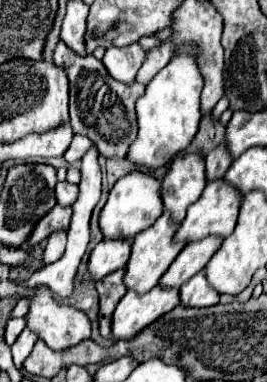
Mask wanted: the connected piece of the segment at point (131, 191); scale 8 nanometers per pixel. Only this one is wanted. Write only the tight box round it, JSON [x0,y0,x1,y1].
[99,173,163,239]

